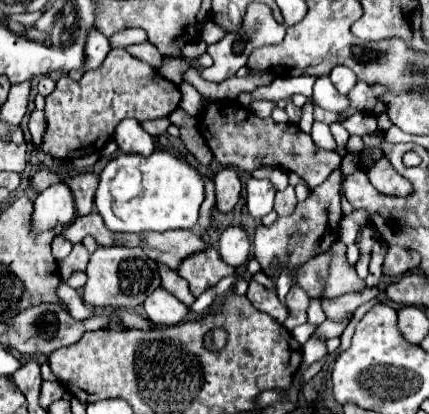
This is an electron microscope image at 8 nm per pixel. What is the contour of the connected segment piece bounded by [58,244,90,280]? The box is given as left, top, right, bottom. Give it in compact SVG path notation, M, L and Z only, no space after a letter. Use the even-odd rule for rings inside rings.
M74 244L72 252L58 264L62 280L68 280L70 274L76 272L76 270L86 270L88 258L90 258L90 254L88 254L88 250L84 248L84 244Z

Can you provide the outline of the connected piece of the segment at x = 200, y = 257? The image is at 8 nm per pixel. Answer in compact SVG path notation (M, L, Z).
M210 246L204 252L186 258L180 264L178 274L188 280L190 292L194 296L200 296L204 290L210 288L210 284L216 284L220 278L234 274L234 268L230 268L226 262L222 262L218 250Z

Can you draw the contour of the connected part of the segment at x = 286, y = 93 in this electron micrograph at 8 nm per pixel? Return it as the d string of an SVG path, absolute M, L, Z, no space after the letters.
M296 76L296 78L276 78L270 86L262 86L258 88L260 90L260 96L264 96L266 100L274 100L278 102L280 98L290 98L294 94L304 94L306 98L312 96L312 86L318 78L316 76Z

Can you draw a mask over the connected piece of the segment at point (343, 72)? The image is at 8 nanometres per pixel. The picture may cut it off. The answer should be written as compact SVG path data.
M336 66L330 72L330 80L332 80L332 84L336 86L336 90L340 94L348 94L354 88L354 84L356 84L354 72L350 72L350 68L346 68L346 66Z

